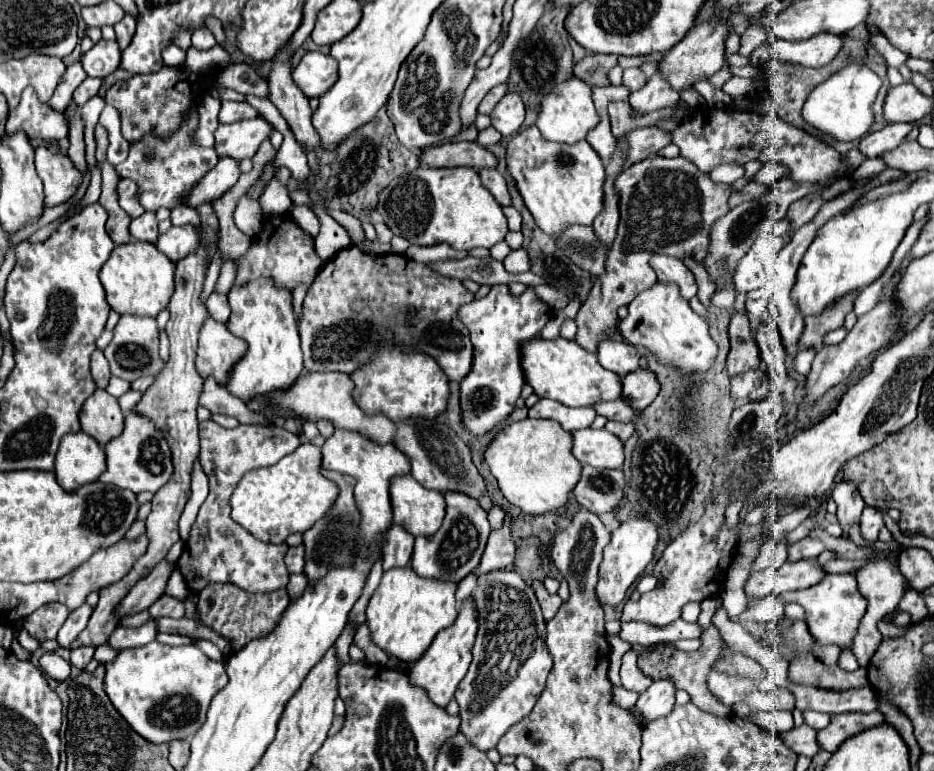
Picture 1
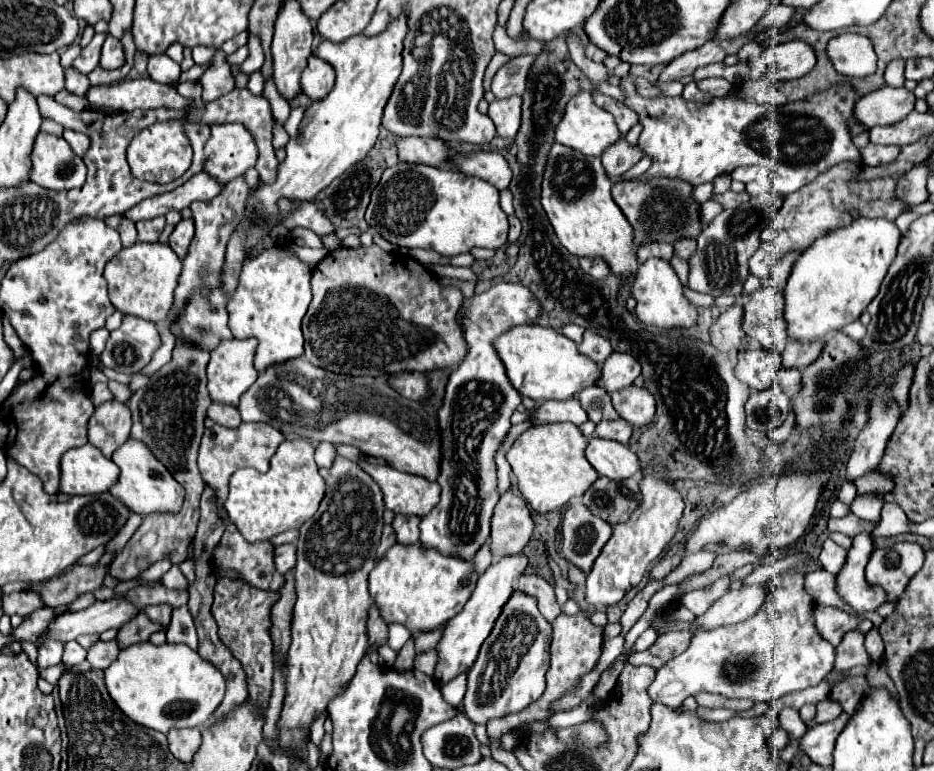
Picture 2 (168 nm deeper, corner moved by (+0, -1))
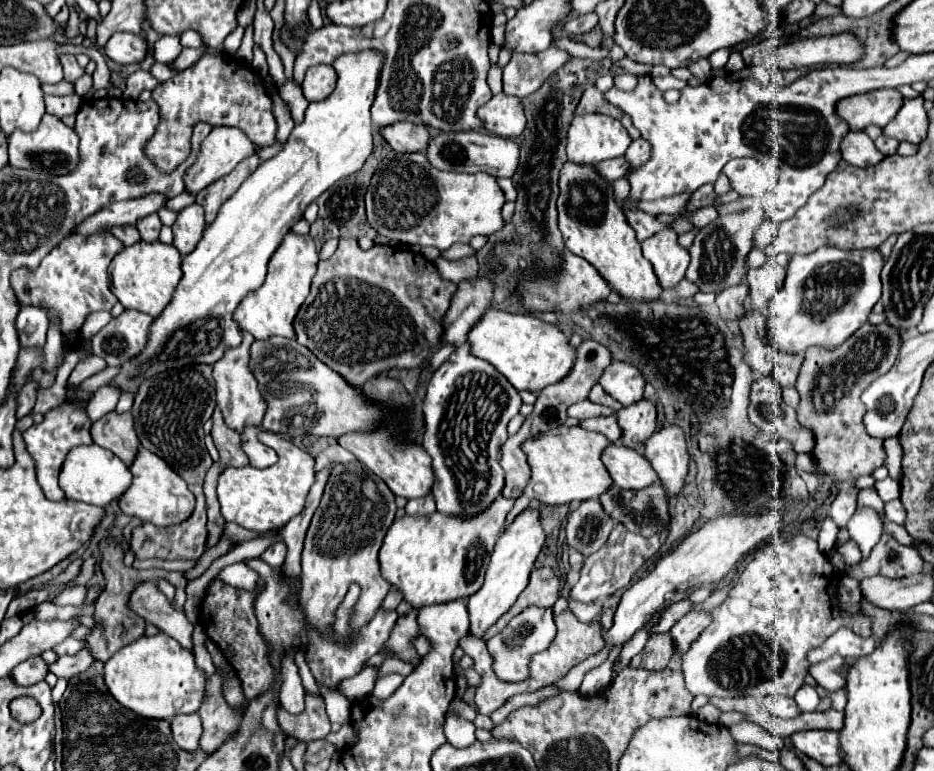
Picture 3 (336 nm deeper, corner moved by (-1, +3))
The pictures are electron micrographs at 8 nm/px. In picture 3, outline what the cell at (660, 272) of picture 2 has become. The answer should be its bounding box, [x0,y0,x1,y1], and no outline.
[642,227,690,289]

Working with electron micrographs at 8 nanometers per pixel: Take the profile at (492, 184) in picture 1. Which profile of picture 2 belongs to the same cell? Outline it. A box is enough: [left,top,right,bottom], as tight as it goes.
[451,153,511,191]

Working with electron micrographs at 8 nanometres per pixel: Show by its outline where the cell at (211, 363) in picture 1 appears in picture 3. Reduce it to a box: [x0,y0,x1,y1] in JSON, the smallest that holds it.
[214,331,266,433]

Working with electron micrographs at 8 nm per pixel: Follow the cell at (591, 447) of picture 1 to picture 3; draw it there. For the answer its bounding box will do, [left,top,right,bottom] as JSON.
[602,445,658,491]

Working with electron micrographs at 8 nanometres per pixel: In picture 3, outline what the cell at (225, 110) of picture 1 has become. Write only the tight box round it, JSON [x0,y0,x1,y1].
[146,49,276,171]

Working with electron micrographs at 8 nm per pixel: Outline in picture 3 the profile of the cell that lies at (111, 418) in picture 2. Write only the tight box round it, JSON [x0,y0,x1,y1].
[92,413,140,467]

